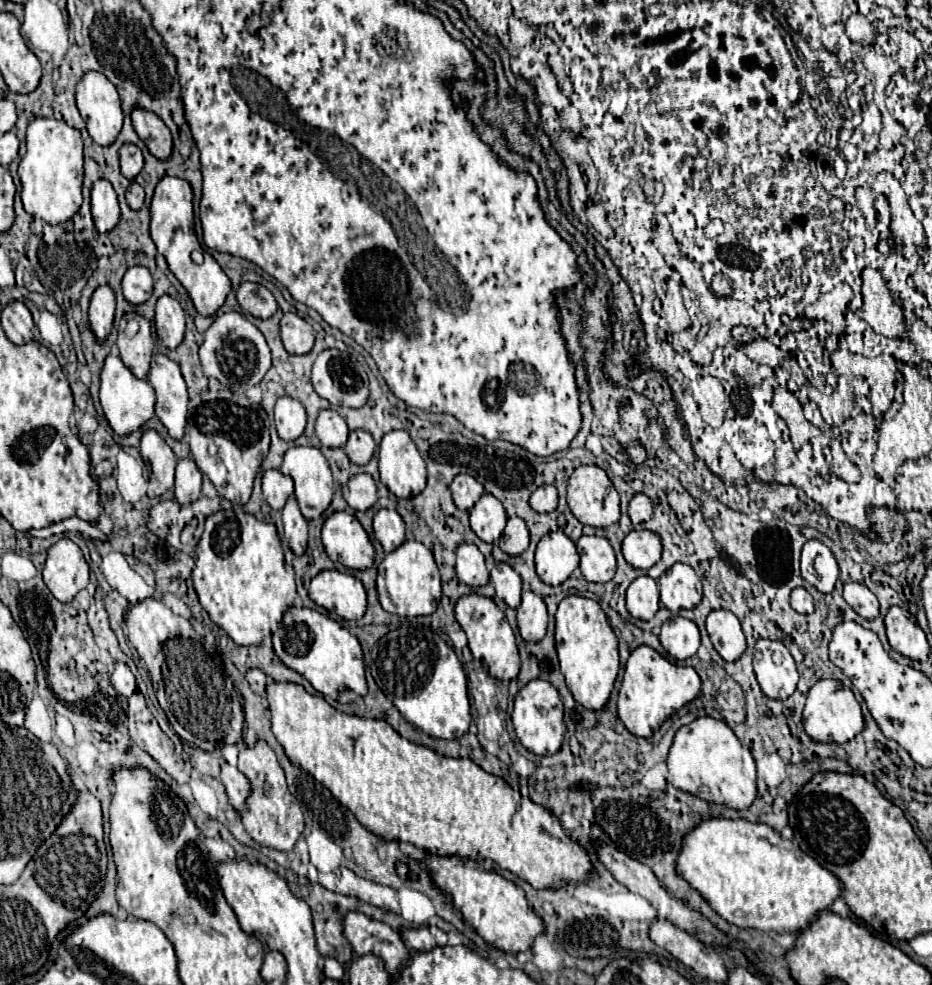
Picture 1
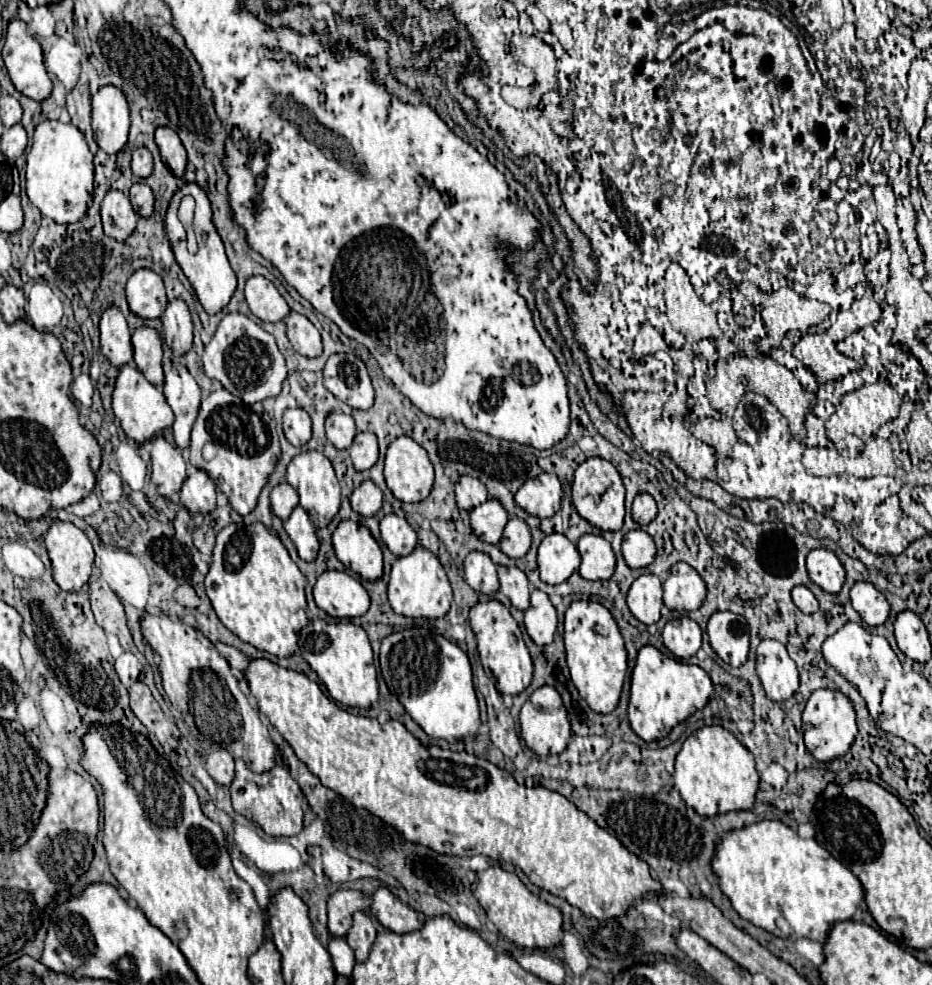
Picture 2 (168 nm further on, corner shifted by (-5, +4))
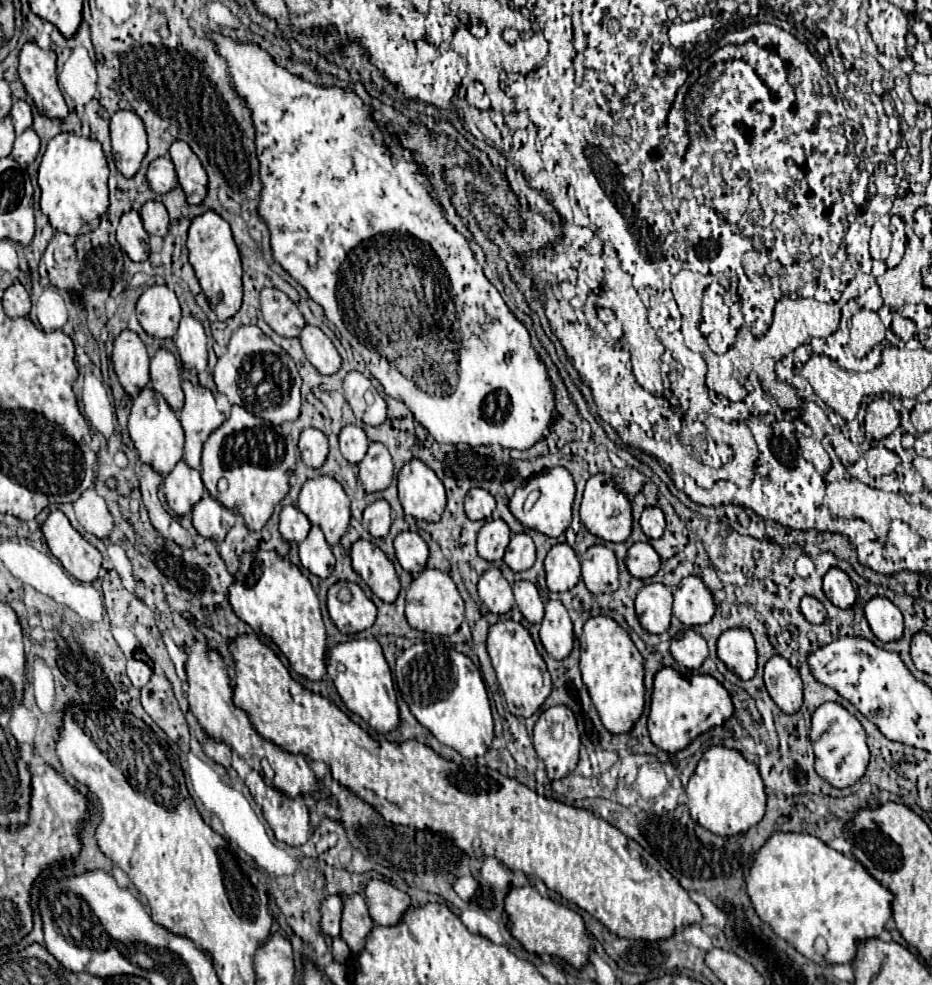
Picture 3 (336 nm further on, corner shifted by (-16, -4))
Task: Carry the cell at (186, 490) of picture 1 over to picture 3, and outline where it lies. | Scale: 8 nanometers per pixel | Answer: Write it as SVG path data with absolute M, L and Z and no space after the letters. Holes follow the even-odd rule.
M204 495L192 511L192 521L194 521L196 531L202 537L212 539L212 541L224 541L226 533L232 529L236 521L236 515L228 511L226 507L222 507L210 495Z

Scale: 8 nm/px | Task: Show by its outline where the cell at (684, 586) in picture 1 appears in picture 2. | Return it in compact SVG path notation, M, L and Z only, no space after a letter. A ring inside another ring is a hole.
M677 563L663 583L663 601L675 611L699 609L705 601L705 581L691 565Z

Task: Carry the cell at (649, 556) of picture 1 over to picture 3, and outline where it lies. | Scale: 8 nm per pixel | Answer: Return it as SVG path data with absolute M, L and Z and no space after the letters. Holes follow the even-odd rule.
M634 543L626 555L628 573L636 579L648 579L660 569L660 557L650 543Z

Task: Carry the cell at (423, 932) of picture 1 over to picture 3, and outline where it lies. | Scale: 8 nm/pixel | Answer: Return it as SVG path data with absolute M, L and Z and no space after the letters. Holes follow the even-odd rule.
M370 879L366 889L366 903L370 917L376 925L392 925L400 921L400 915L412 905L410 897L402 891L398 891L394 885L382 879Z

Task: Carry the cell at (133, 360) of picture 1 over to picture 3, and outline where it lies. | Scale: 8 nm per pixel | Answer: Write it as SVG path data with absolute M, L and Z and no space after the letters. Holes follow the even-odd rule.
M158 349L150 361L150 385L158 391L172 411L180 411L184 407L184 393L180 387L180 369L170 351Z

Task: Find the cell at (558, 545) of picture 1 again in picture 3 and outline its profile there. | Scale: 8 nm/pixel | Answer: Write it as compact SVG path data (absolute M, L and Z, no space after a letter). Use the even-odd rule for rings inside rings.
M558 543L548 551L544 567L546 583L552 593L568 591L580 581L580 561L566 543Z

